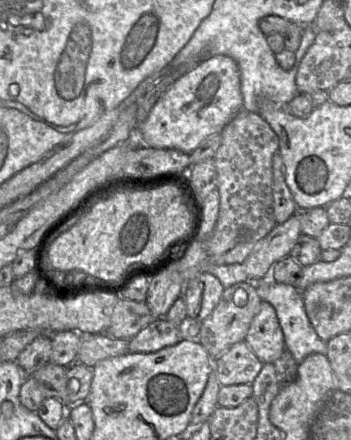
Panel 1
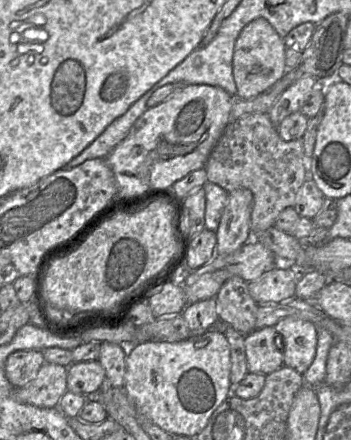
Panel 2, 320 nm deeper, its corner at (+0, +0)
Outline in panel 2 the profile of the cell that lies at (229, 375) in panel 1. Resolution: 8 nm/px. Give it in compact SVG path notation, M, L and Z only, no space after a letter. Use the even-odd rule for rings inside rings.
M272 326L253 330L244 338L247 370L268 375L283 364L282 342Z

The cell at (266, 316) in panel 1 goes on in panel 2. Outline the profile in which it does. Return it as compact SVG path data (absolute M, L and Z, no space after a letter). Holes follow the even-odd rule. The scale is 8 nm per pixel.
M286 317L274 328L282 342L284 366L304 374L315 358L317 327L307 320Z

